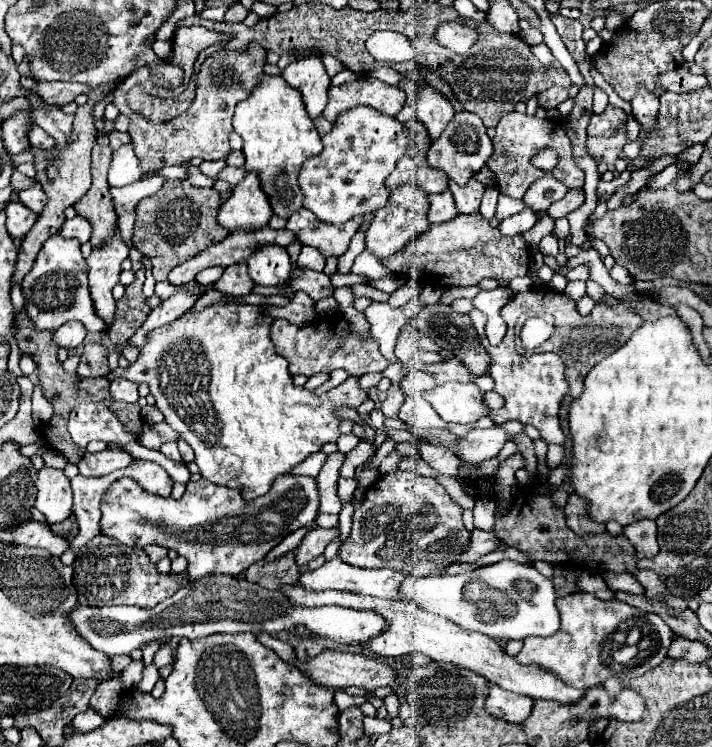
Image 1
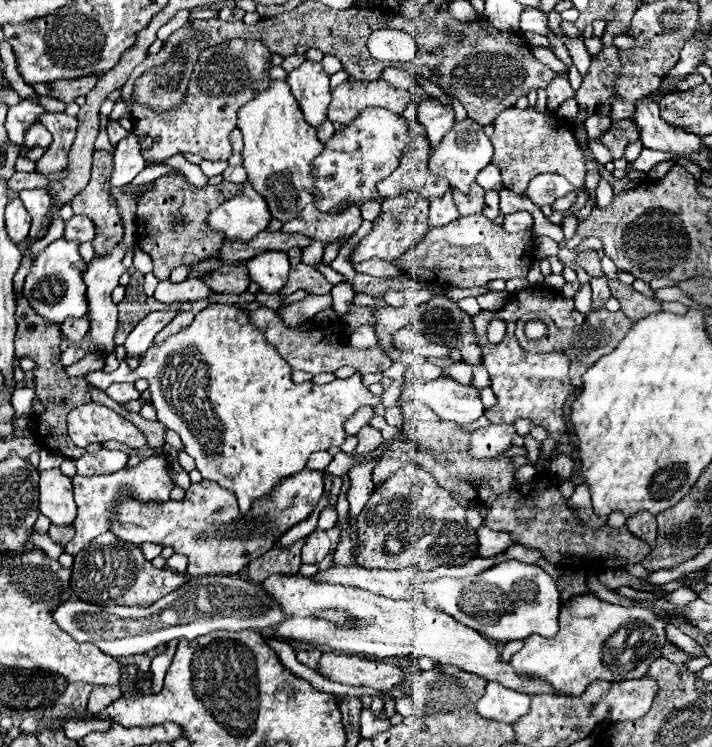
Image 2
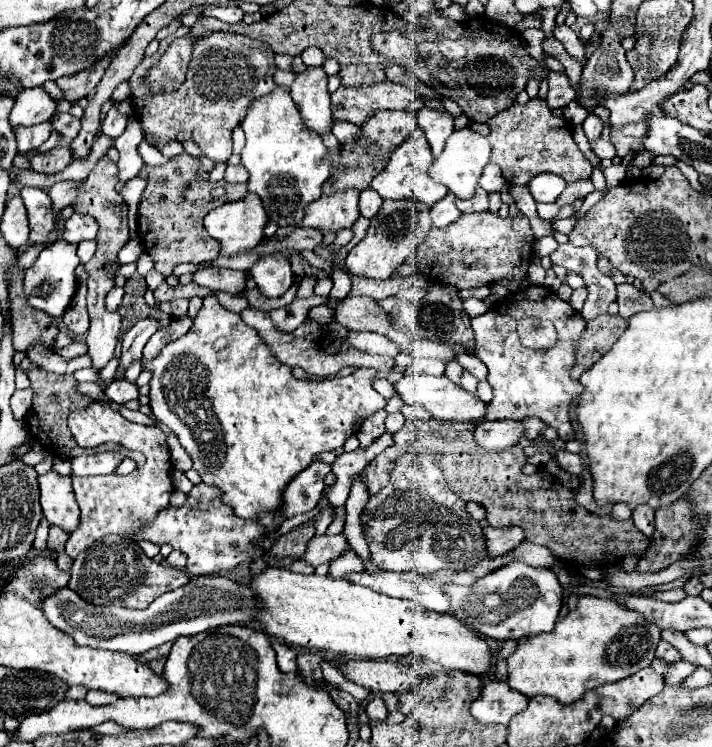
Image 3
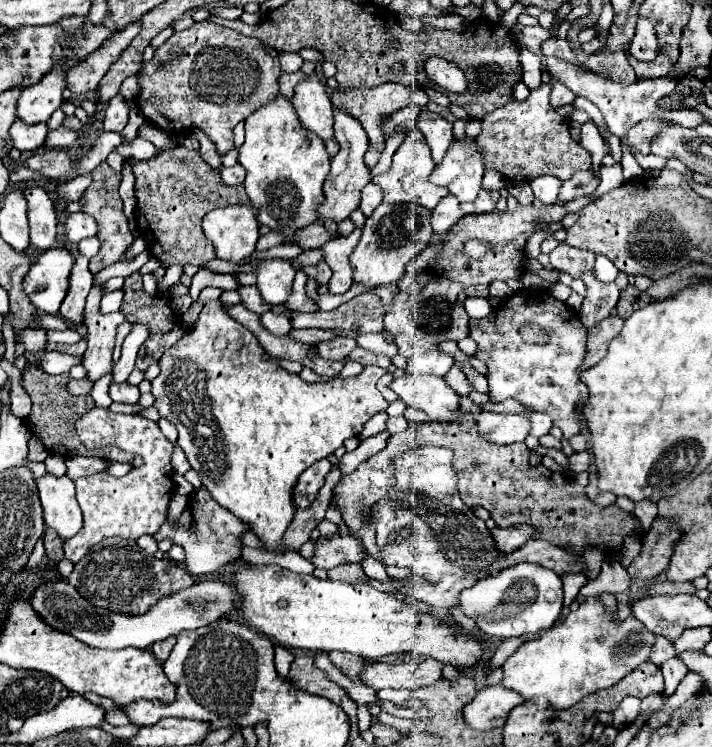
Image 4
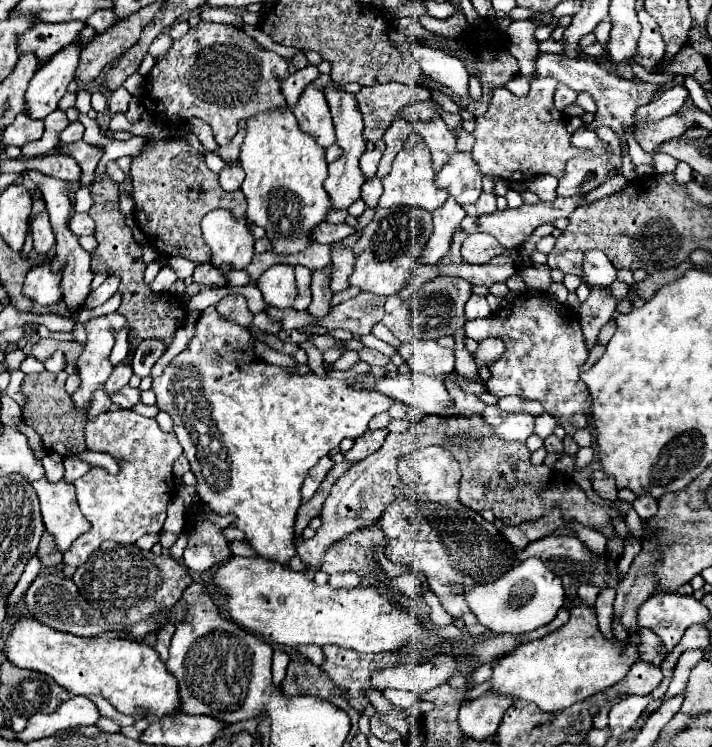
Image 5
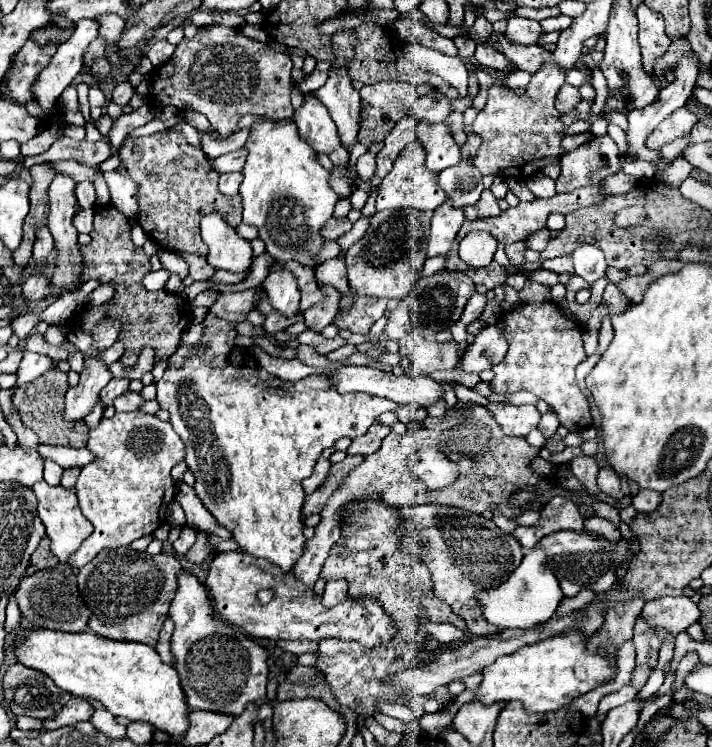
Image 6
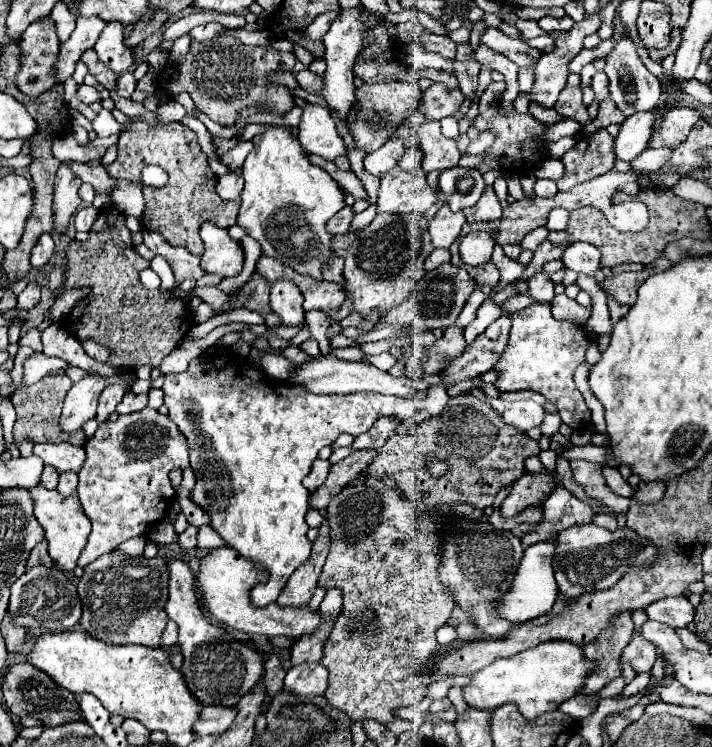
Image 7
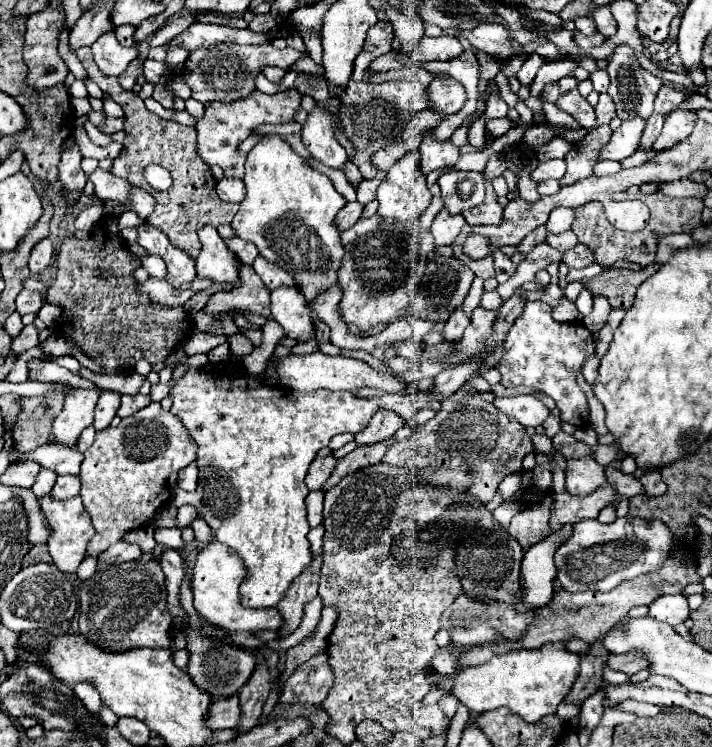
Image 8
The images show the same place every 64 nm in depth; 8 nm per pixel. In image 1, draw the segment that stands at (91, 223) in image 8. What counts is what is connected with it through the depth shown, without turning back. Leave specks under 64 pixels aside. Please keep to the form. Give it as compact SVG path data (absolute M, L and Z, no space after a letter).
M74 216L72 220L66 220L62 224L60 236L64 236L64 238L76 238L76 240L80 240L80 244L84 244L92 236L92 226L82 216Z

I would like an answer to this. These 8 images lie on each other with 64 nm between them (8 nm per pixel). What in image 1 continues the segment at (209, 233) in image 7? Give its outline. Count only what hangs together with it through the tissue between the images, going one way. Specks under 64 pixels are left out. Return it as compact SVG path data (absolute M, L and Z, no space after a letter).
M248 172L246 178L232 188L232 196L218 210L218 224L232 230L260 230L268 226L272 208L266 194L260 190L256 174Z

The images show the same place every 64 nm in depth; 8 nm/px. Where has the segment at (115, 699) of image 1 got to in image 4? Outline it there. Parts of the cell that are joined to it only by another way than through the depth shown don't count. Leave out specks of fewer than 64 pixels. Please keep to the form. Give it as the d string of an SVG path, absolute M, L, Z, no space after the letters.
M86 694L86 698L96 705L102 706L106 711L105 721L113 726L123 726L129 724L129 718L114 704L109 698L102 698L98 694Z

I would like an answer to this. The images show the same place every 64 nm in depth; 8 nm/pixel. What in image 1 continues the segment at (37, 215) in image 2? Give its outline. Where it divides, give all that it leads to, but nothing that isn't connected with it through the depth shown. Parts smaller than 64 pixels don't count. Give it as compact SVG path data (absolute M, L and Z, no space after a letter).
M36 182L32 188L26 188L26 190L20 190L18 192L18 196L20 196L20 202L22 204L26 204L26 208L30 208L34 214L42 214L42 210L44 210L44 204L48 202L48 196L44 194L44 190L42 190L42 186Z

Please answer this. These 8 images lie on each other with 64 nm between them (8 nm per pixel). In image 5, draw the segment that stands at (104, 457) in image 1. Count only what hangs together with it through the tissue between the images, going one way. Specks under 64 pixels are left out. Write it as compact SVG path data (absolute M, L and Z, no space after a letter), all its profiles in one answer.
M76 458L64 460L64 466L66 466L64 478L68 480L68 484L72 484L76 478L80 478L82 474L86 474L86 472L90 470L90 464L86 464L86 462L82 462L82 460L76 460Z

